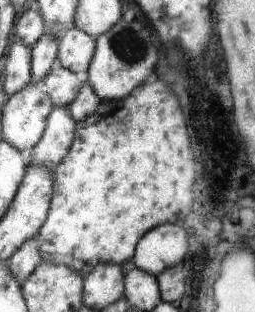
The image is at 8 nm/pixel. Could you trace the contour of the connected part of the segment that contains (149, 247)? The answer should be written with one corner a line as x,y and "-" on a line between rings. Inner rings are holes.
164,223
145,233
145,241
136,245
137,257
131,266
159,277
165,269
179,266
187,255
187,231
181,225

